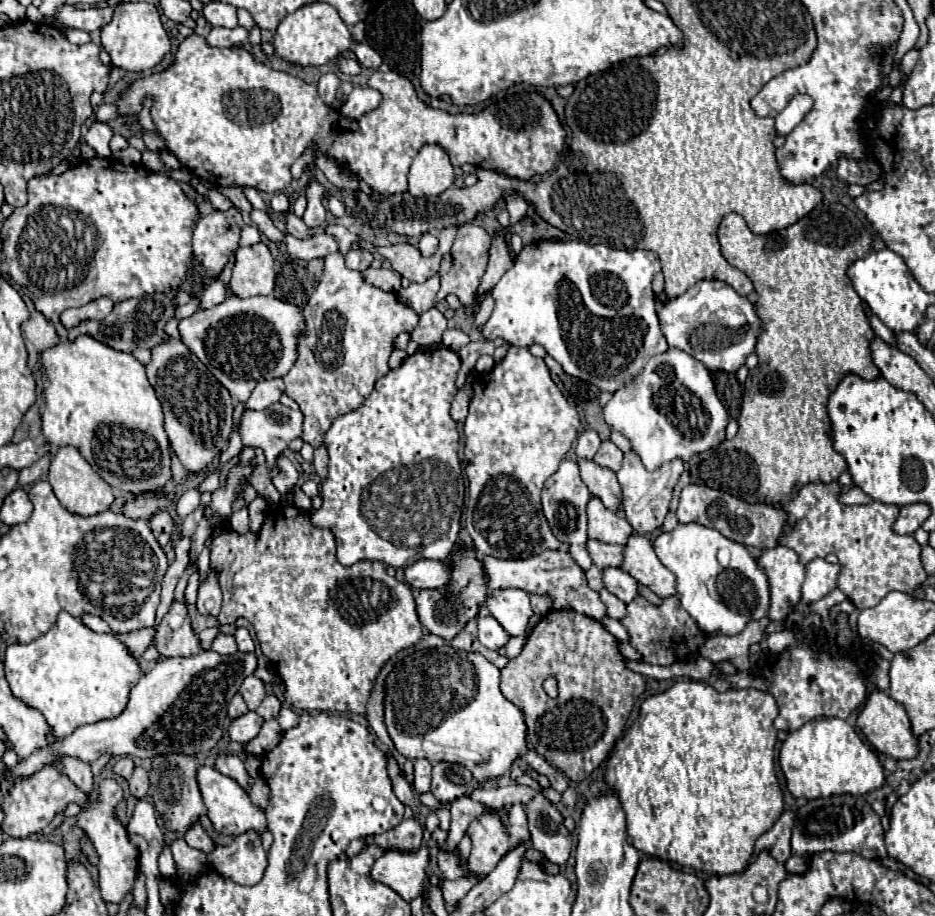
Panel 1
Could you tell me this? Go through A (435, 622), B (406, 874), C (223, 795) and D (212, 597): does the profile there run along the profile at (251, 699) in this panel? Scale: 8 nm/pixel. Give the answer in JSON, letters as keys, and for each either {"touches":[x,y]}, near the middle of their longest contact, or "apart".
{"A":"apart","B":"apart","C":"apart","D":"apart"}

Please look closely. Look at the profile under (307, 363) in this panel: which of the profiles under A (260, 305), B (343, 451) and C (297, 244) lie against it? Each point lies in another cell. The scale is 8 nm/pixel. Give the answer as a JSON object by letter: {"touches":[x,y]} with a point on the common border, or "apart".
{"A":{"touches":[297,343]},"B":{"touches":[355,409]},"C":{"touches":[330,253]}}

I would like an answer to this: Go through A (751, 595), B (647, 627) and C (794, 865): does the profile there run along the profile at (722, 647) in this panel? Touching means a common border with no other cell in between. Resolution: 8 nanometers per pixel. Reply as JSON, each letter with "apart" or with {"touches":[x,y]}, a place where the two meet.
{"A":{"touches":[738,633]},"B":{"touches":[702,643]},"C":"apart"}

